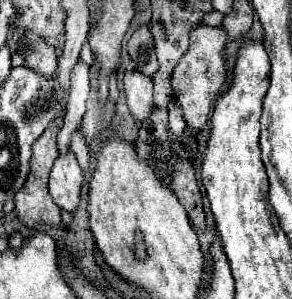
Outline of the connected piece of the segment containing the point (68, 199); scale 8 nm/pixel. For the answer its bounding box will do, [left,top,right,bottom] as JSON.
[50,151,82,211]

